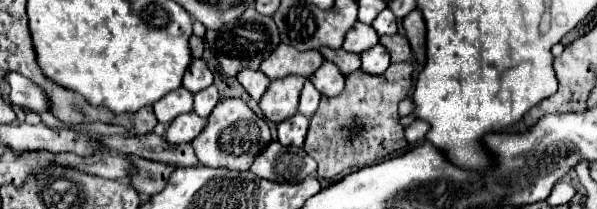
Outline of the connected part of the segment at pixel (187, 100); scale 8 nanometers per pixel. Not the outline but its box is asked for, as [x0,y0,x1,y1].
[154,87,192,125]

